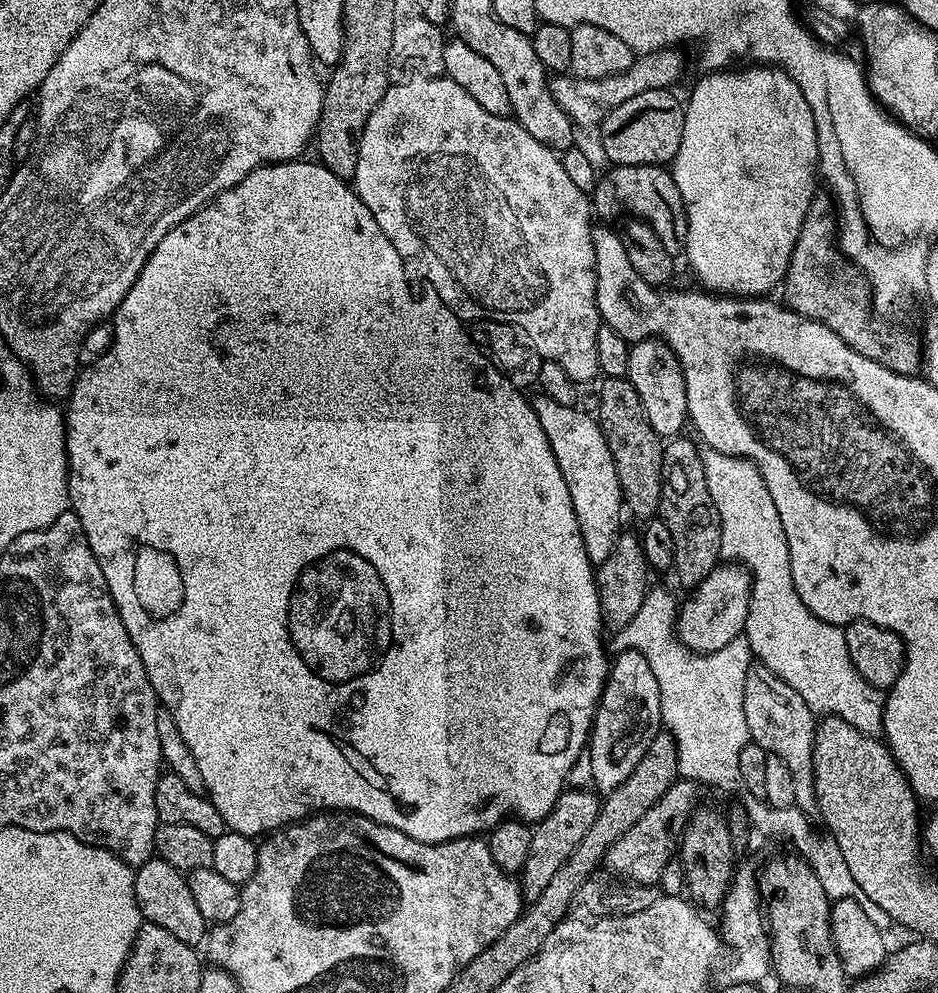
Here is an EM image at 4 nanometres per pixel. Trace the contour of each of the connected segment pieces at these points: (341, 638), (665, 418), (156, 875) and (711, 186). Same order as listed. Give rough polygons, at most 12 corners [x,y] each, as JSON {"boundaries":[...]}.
{"boundaries":[[[269,162],[66,397],[225,829],[558,802],[531,403]],[[659,338],[630,347],[627,380],[662,438],[685,431],[686,378]],[[153,858],[135,869],[143,919],[193,946],[207,920],[185,873]],[[775,66],[712,70],[670,171],[699,287],[788,273],[820,147]]]}

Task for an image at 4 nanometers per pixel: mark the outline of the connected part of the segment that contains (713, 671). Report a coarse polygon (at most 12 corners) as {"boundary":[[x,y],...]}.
{"boundary":[[649,587],[621,629],[657,679],[680,776],[726,792],[751,741],[744,633],[706,653]]}

